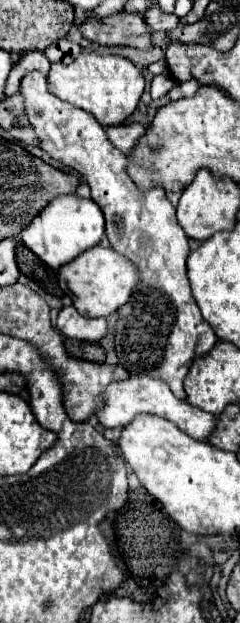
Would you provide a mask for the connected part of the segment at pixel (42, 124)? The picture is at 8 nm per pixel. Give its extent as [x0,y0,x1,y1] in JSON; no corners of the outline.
[19,72,217,398]

